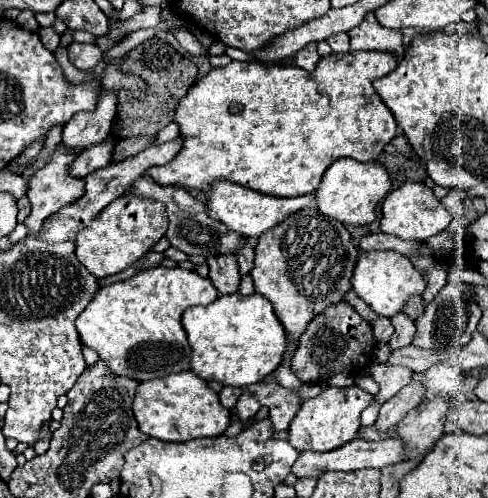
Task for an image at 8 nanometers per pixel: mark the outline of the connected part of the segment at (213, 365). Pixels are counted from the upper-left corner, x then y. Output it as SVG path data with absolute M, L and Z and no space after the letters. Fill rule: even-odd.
M228 294L228 296L218 296L208 306L192 306L182 314L182 326L184 326L184 332L186 332L188 344L192 348L190 370L206 382L216 380L224 386L250 386L250 384L256 384L280 366L284 350L286 350L284 328L278 322L276 314L272 312L270 300L266 300L260 294L252 294L252 296Z

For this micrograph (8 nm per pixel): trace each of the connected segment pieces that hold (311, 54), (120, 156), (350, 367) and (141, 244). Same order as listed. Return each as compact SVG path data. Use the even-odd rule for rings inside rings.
M318 42L306 44L306 46L296 54L294 60L296 60L296 66L304 68L306 72L314 70L316 64L318 64L318 60L320 60L320 54L318 54Z
M138 136L138 138L126 138L126 140L120 140L116 142L116 148L114 148L114 160L120 162L120 160L126 160L138 152L142 152L144 148L150 146L154 138L146 138L146 136Z
M340 302L326 308L322 316L316 316L308 324L292 356L292 372L300 382L326 382L338 372L360 376L366 368L370 368L374 350L376 340L372 334L372 326L348 302Z
M124 194L116 198L110 206L106 206L92 220L92 224L86 226L82 234L76 236L76 256L80 264L84 264L88 272L92 272L96 278L106 278L122 272L124 268L140 260L146 252L154 248L154 244L162 236L166 236L166 230L168 230L168 214L164 204Z

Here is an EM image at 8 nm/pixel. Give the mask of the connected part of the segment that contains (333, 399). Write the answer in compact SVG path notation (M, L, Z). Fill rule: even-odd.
M326 386L326 390L320 396L302 402L298 414L290 422L288 442L300 452L302 450L328 452L328 450L340 448L342 444L356 438L360 430L360 414L370 404L370 400L372 396L358 386L348 386L348 388Z

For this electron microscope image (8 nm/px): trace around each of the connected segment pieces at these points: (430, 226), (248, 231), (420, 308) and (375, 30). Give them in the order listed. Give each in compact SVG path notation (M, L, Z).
M406 182L394 192L390 192L382 204L382 220L380 230L386 234L394 234L398 238L424 242L430 236L442 232L450 224L450 214L444 204L434 196L434 192L420 182Z
M218 182L218 184L214 184L214 192L208 194L206 200L208 200L206 206L208 206L210 216L224 222L230 230L234 230L246 238L258 238L264 232L278 226L280 222L284 222L290 214L312 206L312 202L316 200L316 194L304 194L304 196L296 196L296 198L276 198L276 196L266 196L266 194L260 194L250 188L230 184L230 182Z
M414 296L414 300L410 300L410 304L406 304L406 308L404 308L404 312L412 318L412 320L416 320L422 312L424 312L424 304L422 304L422 296Z
M368 14L360 26L348 32L350 36L350 52L358 50L376 50L394 54L398 60L404 56L402 34L398 30L384 28L374 14Z

